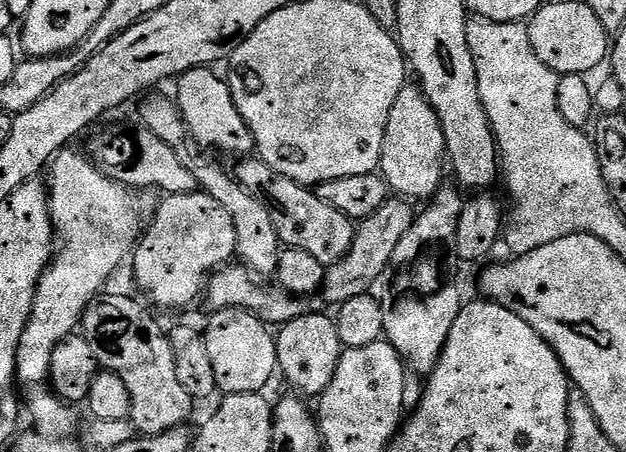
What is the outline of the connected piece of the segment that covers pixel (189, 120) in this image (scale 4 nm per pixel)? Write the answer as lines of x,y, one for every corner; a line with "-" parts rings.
212,68
189,70
178,78
175,102
190,131
190,138
203,149
211,147
236,157
248,156
253,150
253,135
246,127
228,82
215,74

